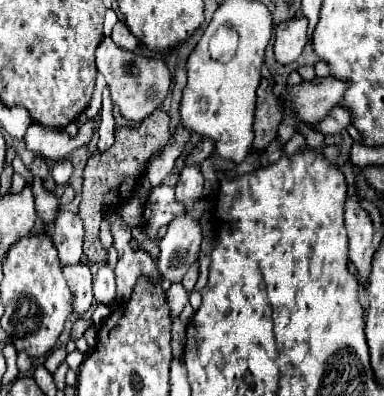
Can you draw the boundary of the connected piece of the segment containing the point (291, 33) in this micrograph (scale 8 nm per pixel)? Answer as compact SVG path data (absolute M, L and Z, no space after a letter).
M298 17L298 19L288 19L278 23L276 27L276 41L274 41L274 59L280 65L294 63L304 45L306 45L306 27L308 19Z

